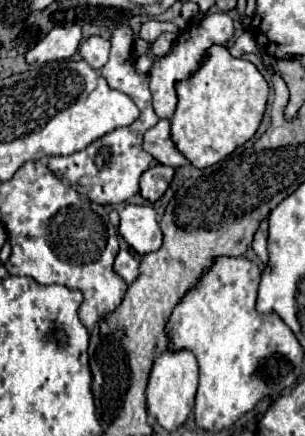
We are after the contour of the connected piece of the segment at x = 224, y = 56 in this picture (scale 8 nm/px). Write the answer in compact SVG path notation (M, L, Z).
M212 46L208 50L206 60L192 74L192 78L176 84L176 92L178 92L178 106L170 120L172 142L196 168L208 168L226 158L230 152L234 152L238 146L242 146L256 134L268 101L268 82L252 62L230 56L230 52L224 46Z

